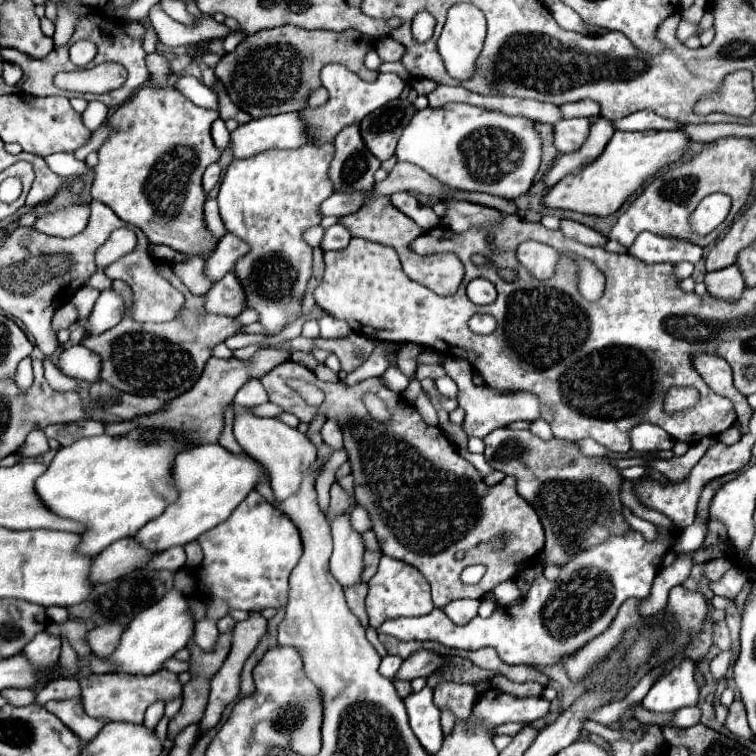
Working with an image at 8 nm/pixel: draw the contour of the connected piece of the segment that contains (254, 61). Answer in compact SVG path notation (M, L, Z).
M296 25L262 29L248 35L232 53L226 53L216 65L216 77L224 85L228 97L254 119L300 111L308 105L310 91L320 87L320 69L328 63L348 65L364 77L364 57L372 49L374 39L358 31L308 31Z

